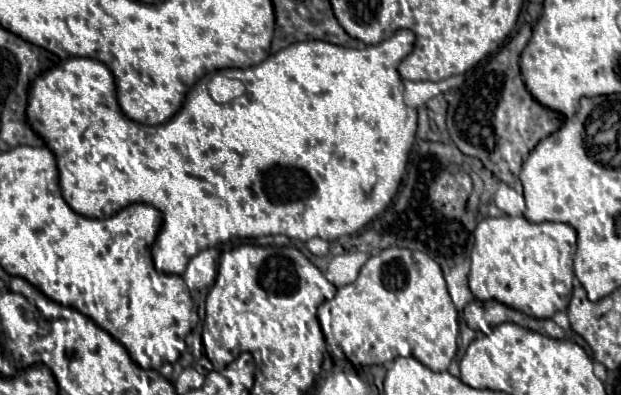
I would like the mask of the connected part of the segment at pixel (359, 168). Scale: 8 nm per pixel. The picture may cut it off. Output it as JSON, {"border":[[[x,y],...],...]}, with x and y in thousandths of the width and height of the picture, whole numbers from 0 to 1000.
{"border":[[[639,76],[630,96],[617,101],[614,111],[591,116],[588,127],[552,122],[552,116],[530,111],[520,101],[478,106],[478,111],[469,111],[469,116],[449,127],[446,137],[433,142],[430,152],[424,152],[414,167],[359,177],[362,192],[382,197],[395,213],[391,243],[385,243],[366,263],[346,261],[337,238],[330,238],[333,213],[330,213],[330,203],[324,203],[301,235],[295,273],[272,309],[254,319],[233,319],[233,314],[214,309],[195,284],[192,258],[185,248],[182,182],[166,157],[150,152],[150,147],[108,147],[85,177],[69,182],[66,192],[60,192],[53,203],[50,228],[47,228],[43,304],[53,319],[53,329],[72,354],[72,365],[92,395],[95,466],[98,466],[101,501],[124,542],[134,542],[143,552],[172,552],[172,547],[182,547],[198,522],[208,522],[214,511],[230,511],[230,516],[250,522],[262,542],[262,577],[243,628],[250,678],[266,694],[295,694],[301,678],[301,663],[317,638],[324,638],[337,623],[366,613],[369,603],[414,603],[414,597],[456,592],[456,597],[465,597],[465,603],[485,608],[485,613],[494,613],[507,597],[536,613],[546,597],[572,592],[591,562],[597,562],[604,547],[617,539],[623,529],[623,516],[630,514],[630,501],[639,491],[639,476],[652,441],[652,420],[655,420],[655,400],[659,400],[655,390],[662,385],[662,370],[668,359],[671,278],[662,273],[662,299],[659,299],[659,273],[649,258],[649,208],[639,182],[643,157],[665,127],[665,111],[668,111],[668,86],[662,76]]]}

